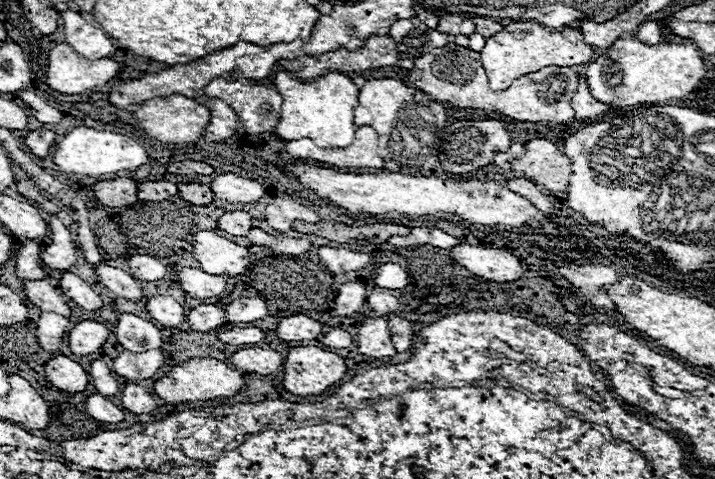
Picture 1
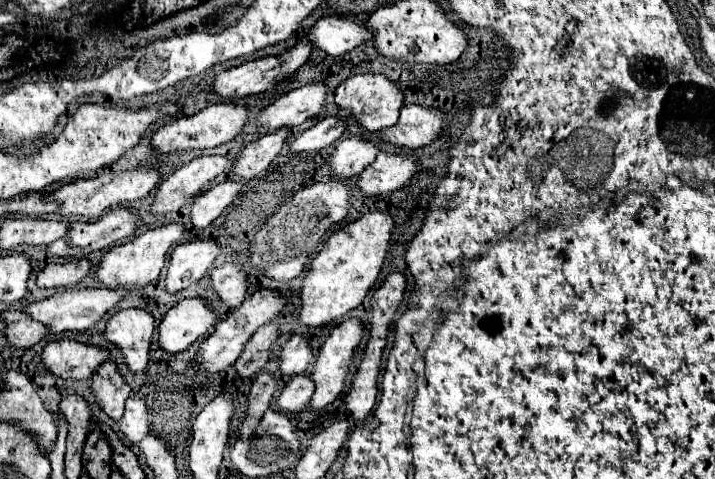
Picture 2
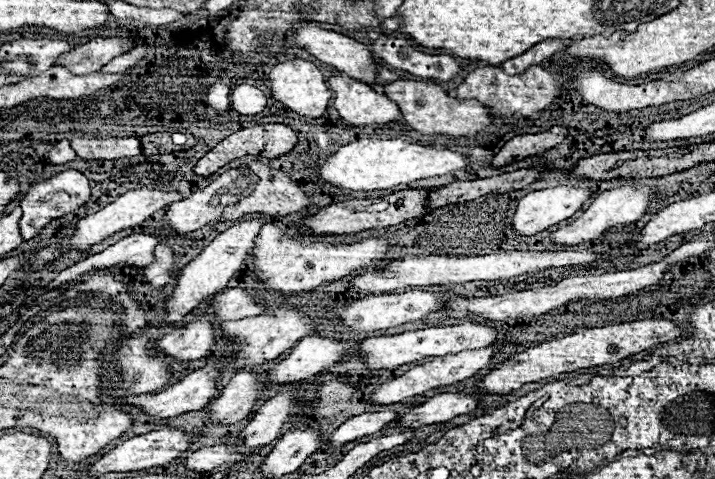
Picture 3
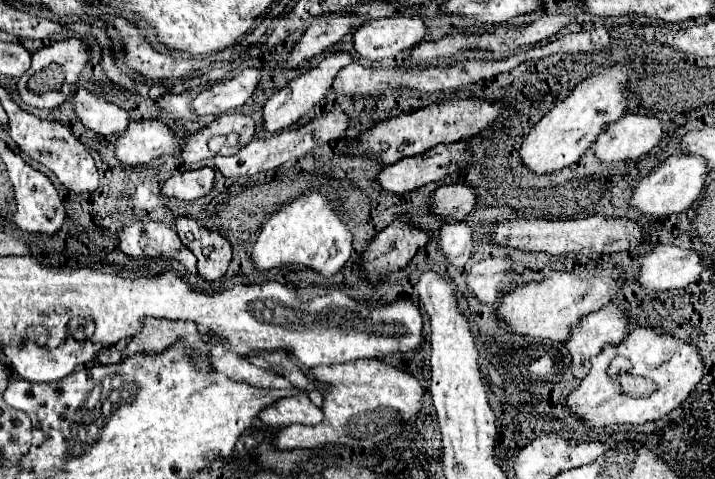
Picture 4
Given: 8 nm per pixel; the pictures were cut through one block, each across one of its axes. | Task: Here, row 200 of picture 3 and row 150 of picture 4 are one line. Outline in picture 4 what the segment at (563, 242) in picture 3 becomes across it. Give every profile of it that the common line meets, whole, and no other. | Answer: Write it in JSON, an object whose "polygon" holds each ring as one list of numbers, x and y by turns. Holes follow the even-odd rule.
{"polygon":[[622,114,594,142,600,162,626,162,648,154,662,138,662,124,654,116]]}

